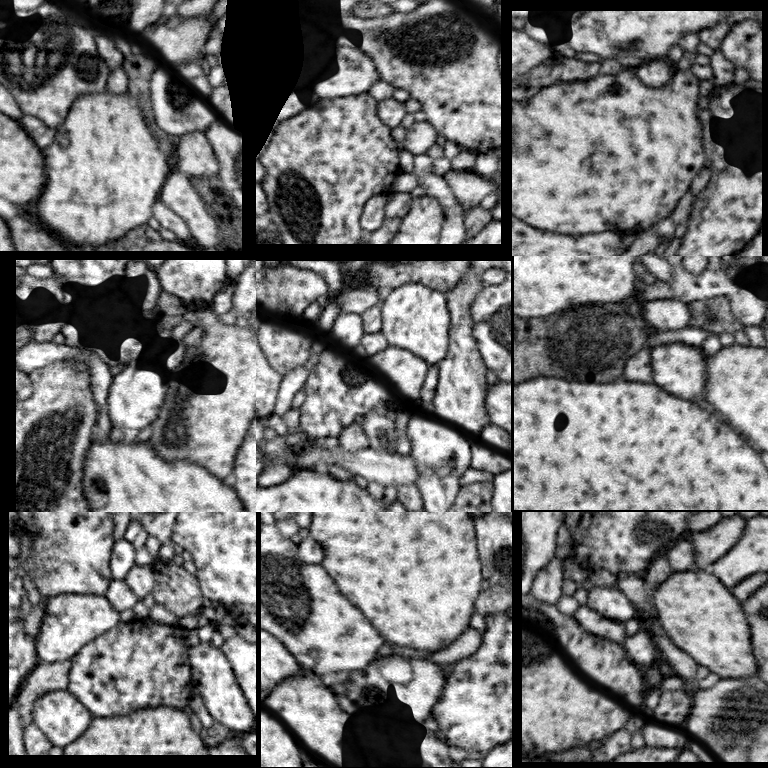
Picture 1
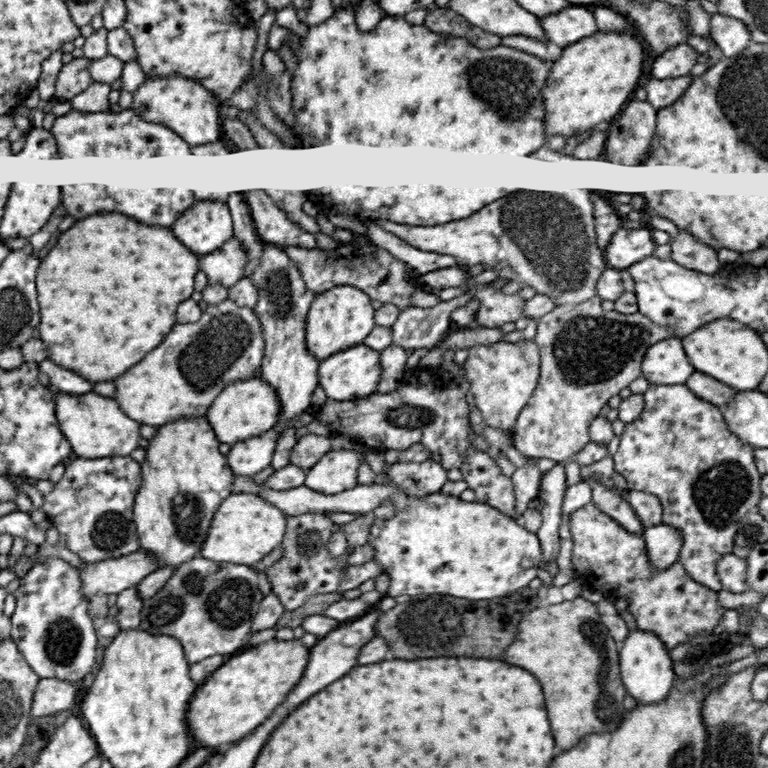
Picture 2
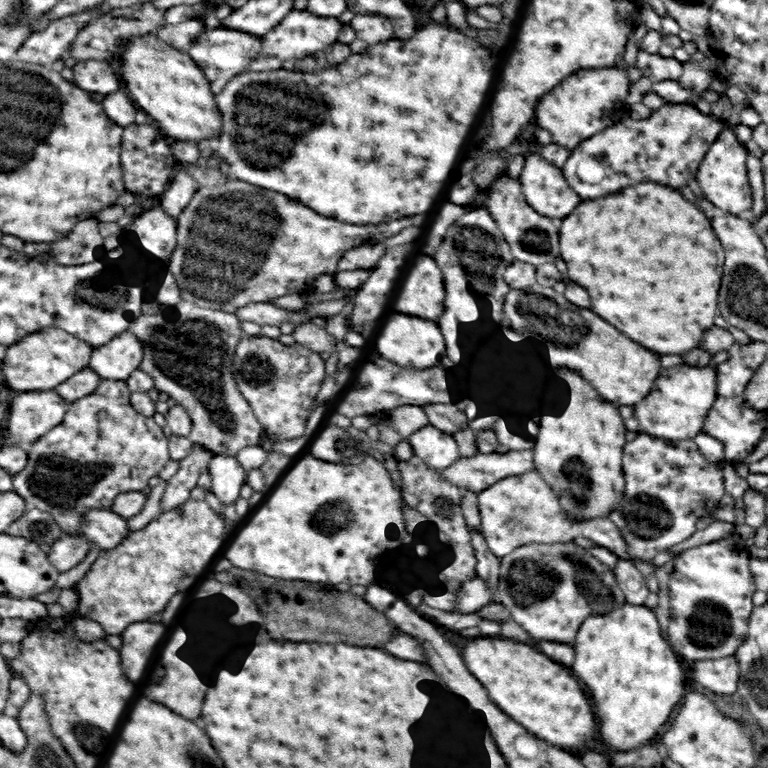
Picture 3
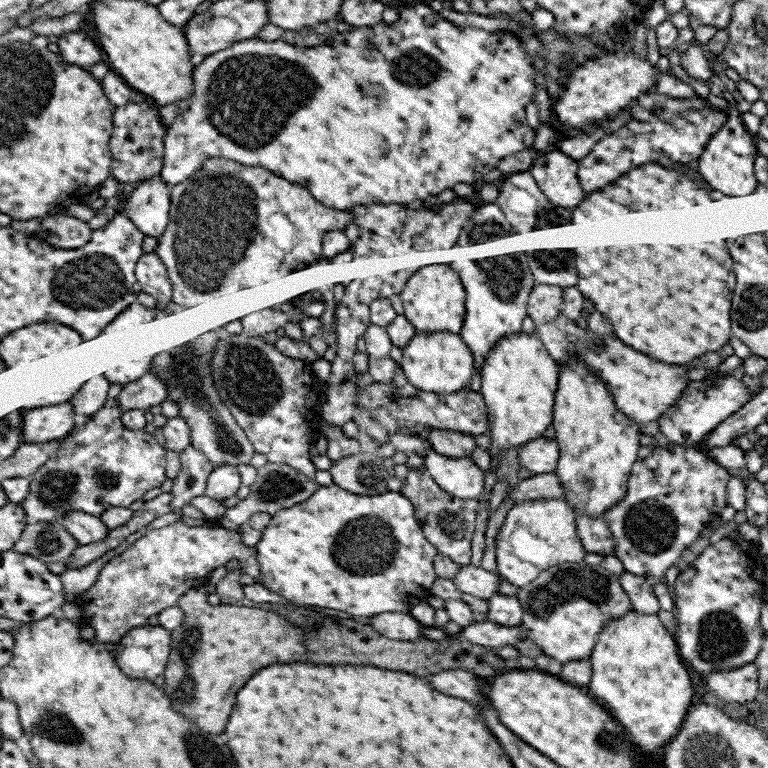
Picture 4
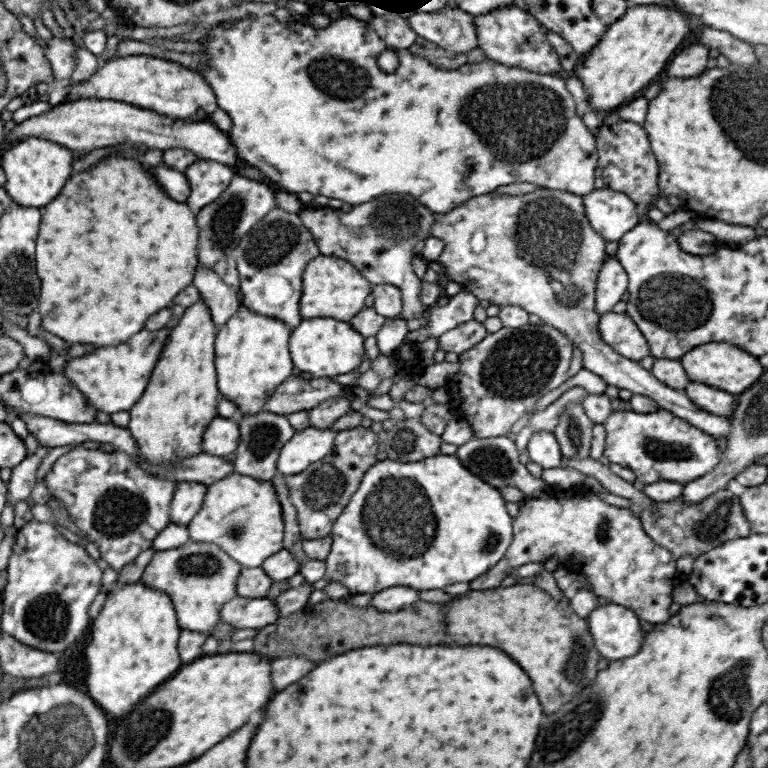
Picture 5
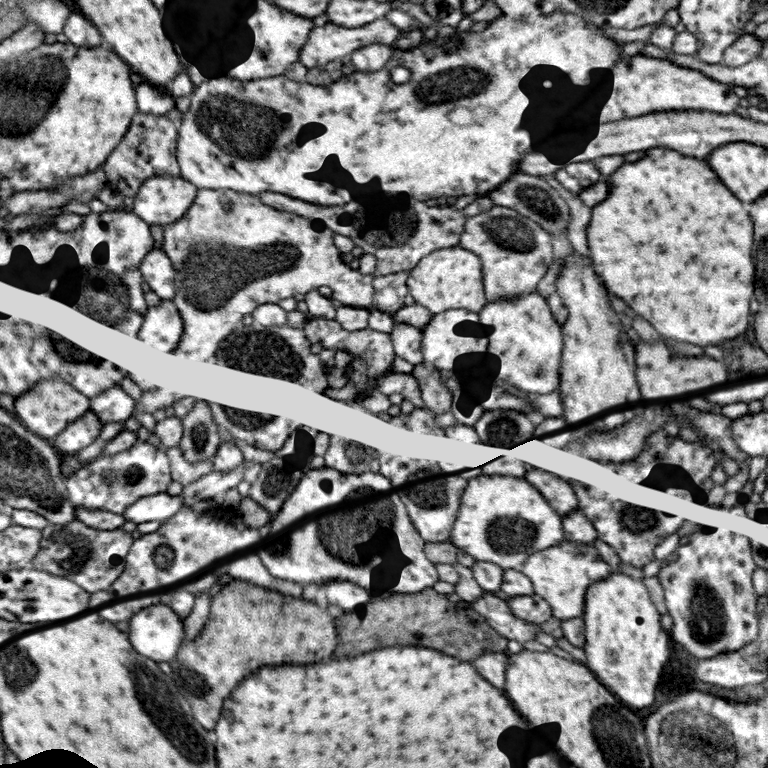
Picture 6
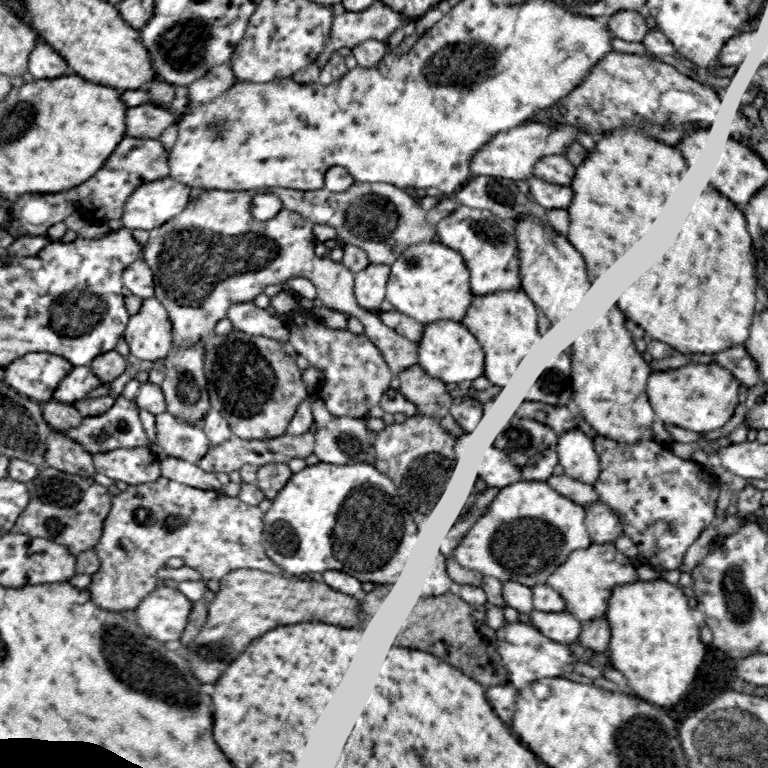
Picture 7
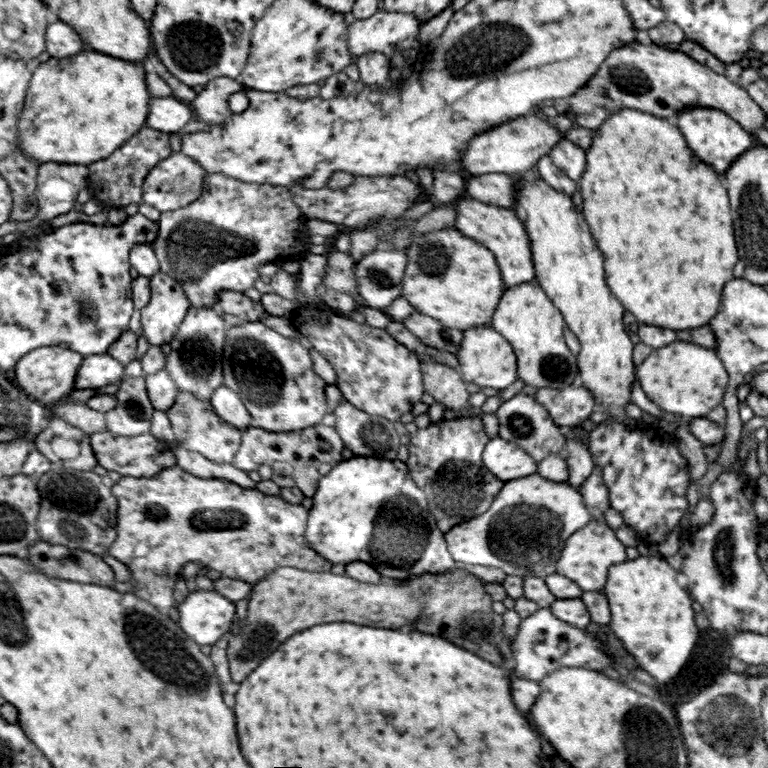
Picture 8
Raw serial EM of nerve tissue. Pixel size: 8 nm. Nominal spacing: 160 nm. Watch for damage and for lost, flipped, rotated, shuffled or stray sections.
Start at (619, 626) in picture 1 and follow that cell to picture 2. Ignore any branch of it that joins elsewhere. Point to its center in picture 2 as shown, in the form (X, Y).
(660, 94)

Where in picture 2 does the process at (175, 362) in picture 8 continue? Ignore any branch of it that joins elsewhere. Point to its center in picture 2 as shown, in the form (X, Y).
(613, 504)

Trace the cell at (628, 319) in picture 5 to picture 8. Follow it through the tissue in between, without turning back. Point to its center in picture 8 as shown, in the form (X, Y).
(168, 304)

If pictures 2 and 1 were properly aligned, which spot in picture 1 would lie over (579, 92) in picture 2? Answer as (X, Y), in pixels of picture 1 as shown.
(702, 620)

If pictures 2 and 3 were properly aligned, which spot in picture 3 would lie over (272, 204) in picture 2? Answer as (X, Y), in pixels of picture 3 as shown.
(476, 174)

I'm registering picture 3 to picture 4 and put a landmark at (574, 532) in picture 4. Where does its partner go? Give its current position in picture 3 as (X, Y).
(563, 511)

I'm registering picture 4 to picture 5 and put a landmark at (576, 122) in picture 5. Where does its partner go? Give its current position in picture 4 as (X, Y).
(186, 102)

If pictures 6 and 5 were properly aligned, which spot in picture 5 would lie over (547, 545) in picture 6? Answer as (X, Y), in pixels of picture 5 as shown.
(204, 541)

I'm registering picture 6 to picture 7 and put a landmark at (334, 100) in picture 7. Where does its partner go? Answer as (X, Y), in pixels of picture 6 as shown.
(334, 113)

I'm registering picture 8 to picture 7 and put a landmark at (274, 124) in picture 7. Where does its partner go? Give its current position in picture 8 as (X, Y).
(271, 128)

